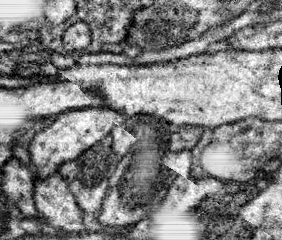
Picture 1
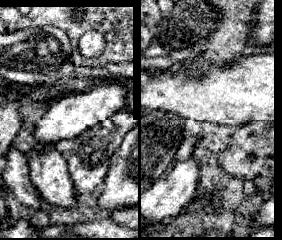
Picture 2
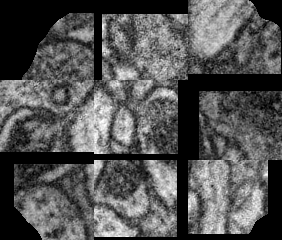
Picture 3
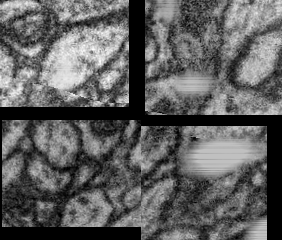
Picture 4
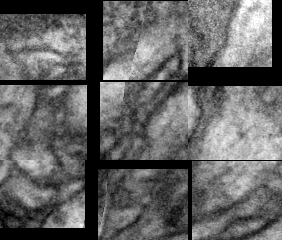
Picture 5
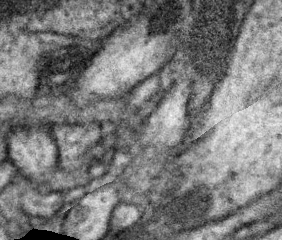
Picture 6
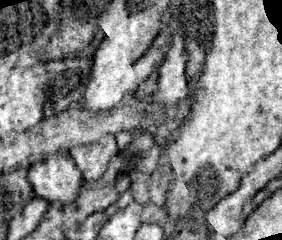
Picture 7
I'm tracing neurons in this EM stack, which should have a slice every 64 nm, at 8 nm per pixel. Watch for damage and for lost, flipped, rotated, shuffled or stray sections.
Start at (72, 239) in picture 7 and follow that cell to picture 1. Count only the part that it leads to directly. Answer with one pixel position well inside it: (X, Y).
(19, 183)

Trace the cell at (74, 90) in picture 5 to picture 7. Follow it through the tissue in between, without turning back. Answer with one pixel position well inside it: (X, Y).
(121, 35)

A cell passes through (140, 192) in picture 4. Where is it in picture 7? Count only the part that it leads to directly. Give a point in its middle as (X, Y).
(149, 237)

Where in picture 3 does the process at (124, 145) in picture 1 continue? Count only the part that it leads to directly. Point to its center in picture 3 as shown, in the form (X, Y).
(124, 127)

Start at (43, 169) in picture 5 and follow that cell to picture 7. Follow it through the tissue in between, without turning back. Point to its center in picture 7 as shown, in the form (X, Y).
(56, 177)

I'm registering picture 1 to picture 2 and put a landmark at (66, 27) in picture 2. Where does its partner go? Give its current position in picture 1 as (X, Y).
(51, 21)

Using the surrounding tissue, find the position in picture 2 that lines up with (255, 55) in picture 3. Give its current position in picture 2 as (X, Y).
(263, 144)

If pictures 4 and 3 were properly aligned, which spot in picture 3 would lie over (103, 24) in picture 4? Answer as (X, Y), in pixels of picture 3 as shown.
(92, 84)

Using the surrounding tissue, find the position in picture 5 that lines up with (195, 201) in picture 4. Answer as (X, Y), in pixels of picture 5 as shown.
(207, 199)

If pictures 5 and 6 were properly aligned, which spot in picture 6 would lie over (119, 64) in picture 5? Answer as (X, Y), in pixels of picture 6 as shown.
(102, 58)

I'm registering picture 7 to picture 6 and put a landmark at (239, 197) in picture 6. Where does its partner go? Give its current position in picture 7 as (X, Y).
(245, 164)

